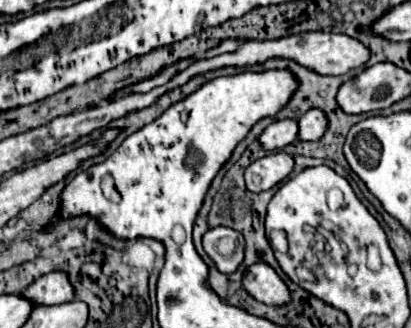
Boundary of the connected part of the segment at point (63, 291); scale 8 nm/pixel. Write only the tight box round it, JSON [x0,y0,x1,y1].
[18,271,74,307]

